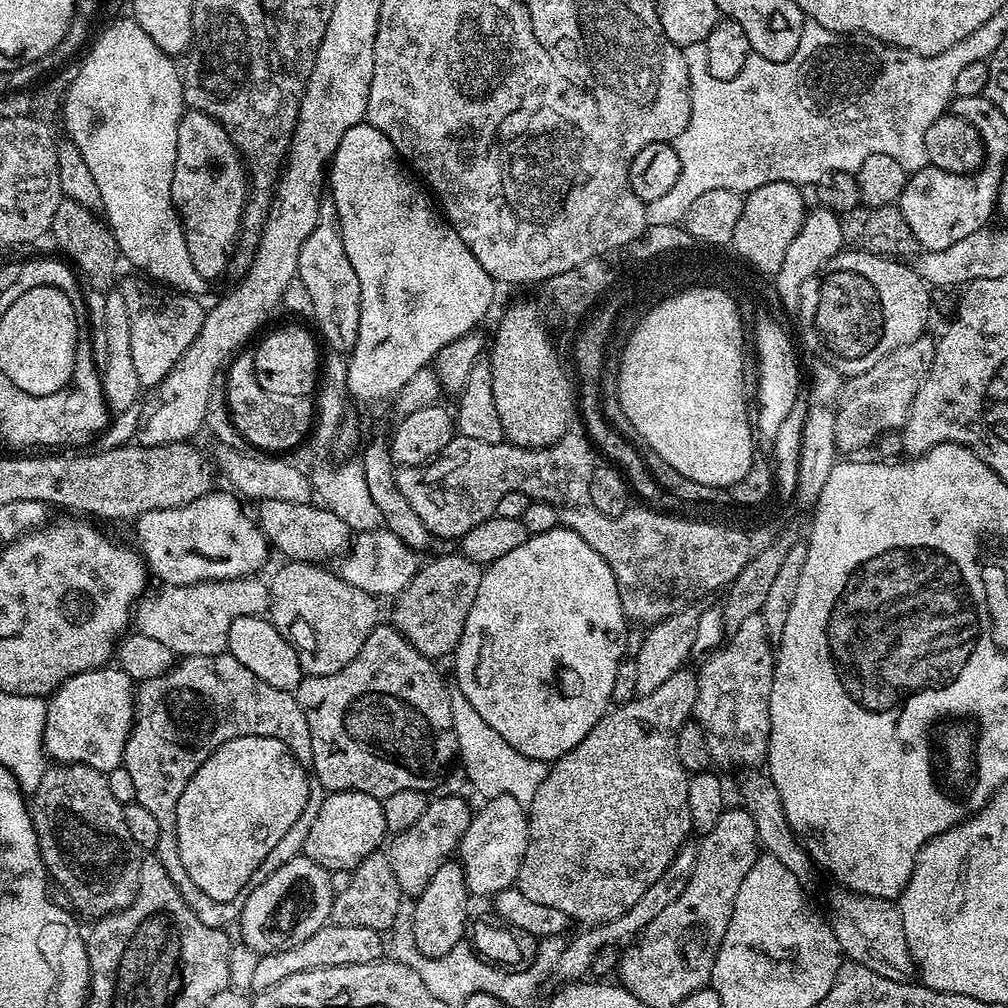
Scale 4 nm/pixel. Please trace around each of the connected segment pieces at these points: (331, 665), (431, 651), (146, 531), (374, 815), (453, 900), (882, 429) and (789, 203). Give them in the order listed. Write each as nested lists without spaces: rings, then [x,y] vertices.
[[[284,562],[272,576],[272,625],[292,643],[305,676],[338,674],[378,627],[377,597],[312,562]]]
[[[459,552],[440,556],[430,561],[426,566],[421,565],[411,582],[399,593],[393,601],[391,627],[400,632],[411,645],[422,655],[431,660],[448,654],[451,655],[461,640],[462,630],[465,629],[466,617],[473,605],[474,597],[478,592],[483,569],[481,565],[470,562]]]
[[[213,490],[177,508],[159,508],[153,512],[143,512],[138,517],[135,521],[136,536],[140,539],[138,548],[151,573],[153,570],[162,579],[169,580],[167,583],[172,586],[252,578],[268,560],[270,541],[260,531],[257,521],[244,513],[243,506],[239,504],[241,501],[231,491],[228,492]]]
[[[330,792],[320,800],[318,814],[306,834],[303,855],[307,856],[309,860],[313,860],[318,866],[327,868],[329,873],[351,872],[369,854],[377,851],[385,843],[387,832],[384,806],[381,801],[375,800],[370,794],[361,792]]]
[[[445,859],[438,870],[434,870],[434,878],[426,882],[426,890],[422,890],[422,894],[414,900],[416,909],[412,912],[410,931],[424,956],[446,954],[455,944],[465,939],[466,925],[470,920],[468,900],[470,901],[470,893],[464,881],[464,867],[455,859]]]
[[[921,338],[886,354],[877,364],[870,366],[870,370],[845,379],[836,406],[837,441],[843,447],[845,444],[848,448],[872,448],[885,433],[903,429],[914,406],[914,398],[932,367],[933,355],[933,341]]]
[[[766,182],[766,186],[758,186],[758,190],[744,196],[735,244],[739,245],[747,259],[774,274],[779,272],[786,258],[786,250],[790,250],[790,242],[794,242],[794,238],[802,230],[806,207],[804,208],[804,196],[800,192],[803,191],[790,182]]]

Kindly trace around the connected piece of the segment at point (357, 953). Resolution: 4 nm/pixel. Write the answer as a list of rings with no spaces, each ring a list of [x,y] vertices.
[[[325,926],[319,928],[314,934],[310,934],[310,938],[306,938],[306,942],[298,942],[298,946],[292,946],[290,950],[259,957],[254,975],[251,976],[247,987],[253,993],[259,994],[278,986],[280,982],[286,982],[286,978],[299,972],[333,968],[334,966],[375,964],[385,955],[385,952],[386,940],[381,933],[366,930],[362,926],[350,926],[349,928]]]

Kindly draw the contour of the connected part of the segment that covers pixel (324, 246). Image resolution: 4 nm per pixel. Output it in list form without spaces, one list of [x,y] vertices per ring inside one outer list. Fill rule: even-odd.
[[[331,202],[320,205],[320,224],[314,226],[310,238],[302,242],[300,257],[296,267],[298,279],[306,286],[310,294],[312,310],[311,319],[316,319],[320,327],[319,335],[328,339],[328,344],[336,352],[351,353],[352,346],[358,338],[360,325],[360,291],[358,274],[346,258],[346,246],[342,246],[340,225],[336,222],[336,206]]]

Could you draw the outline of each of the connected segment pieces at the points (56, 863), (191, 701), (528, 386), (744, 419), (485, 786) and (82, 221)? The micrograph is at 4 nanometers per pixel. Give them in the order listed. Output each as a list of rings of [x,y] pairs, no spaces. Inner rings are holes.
[[[63,762],[45,767],[42,782],[37,786],[34,799],[30,804],[32,822],[36,826],[40,853],[48,868],[51,879],[60,883],[60,888],[72,899],[71,907],[81,917],[99,918],[112,912],[120,912],[132,904],[136,891],[140,889],[140,847],[130,838],[126,830],[124,805],[110,794],[110,782],[107,775],[94,770],[89,764]]]
[[[231,654],[194,656],[185,659],[183,664],[188,681],[181,688],[174,689],[144,721],[139,721],[124,748],[122,767],[130,770],[136,803],[146,806],[146,810],[158,818],[160,837],[155,855],[159,856],[166,874],[182,894],[186,906],[194,910],[202,923],[223,929],[228,926],[224,924],[231,920],[233,923],[239,917],[241,901],[214,901],[186,874],[179,858],[175,824],[178,800],[195,771],[228,739],[244,735],[286,738],[294,758],[308,762],[312,758],[310,730],[293,693],[266,686],[262,678],[254,678],[254,674],[250,674],[250,670],[246,670],[246,666]]]
[[[523,302],[505,310],[500,329],[490,340],[488,361],[494,410],[502,422],[505,441],[519,448],[552,447],[568,435],[568,423],[576,418],[576,384],[552,342],[553,337],[540,330],[536,316]]]
[[[710,291],[705,296],[687,293],[676,300],[666,301],[663,306],[656,308],[656,312],[649,312],[645,317],[637,319],[634,327],[627,333],[628,341],[623,341],[619,357],[620,376],[617,379],[622,410],[634,430],[642,434],[642,438],[646,438],[648,445],[658,454],[662,454],[662,458],[666,458],[666,462],[670,462],[670,466],[674,466],[678,474],[686,474],[686,478],[694,478],[694,482],[702,482],[706,486],[721,490],[731,489],[732,485],[745,476],[751,469],[754,455],[754,428],[750,423],[750,408],[748,412],[748,404],[744,401],[744,324],[740,321],[740,312],[736,309],[735,302],[737,301],[732,294],[721,291]]]
[[[449,687],[450,714],[454,723],[458,760],[464,763],[464,772],[471,786],[481,795],[481,799],[510,796],[519,804],[531,804],[538,785],[545,780],[548,766],[545,761],[534,760],[515,750],[510,742],[502,738],[498,730],[486,725],[482,716],[466,699],[466,694],[458,687]]]
[[[61,199],[52,219],[50,236],[56,239],[57,246],[65,252],[63,255],[70,261],[72,268],[78,273],[79,279],[85,285],[88,283],[94,291],[104,294],[113,287],[112,279],[116,276],[118,249],[111,229],[99,215],[97,215],[98,217],[96,215],[97,213],[93,209],[78,206],[78,202]]]

